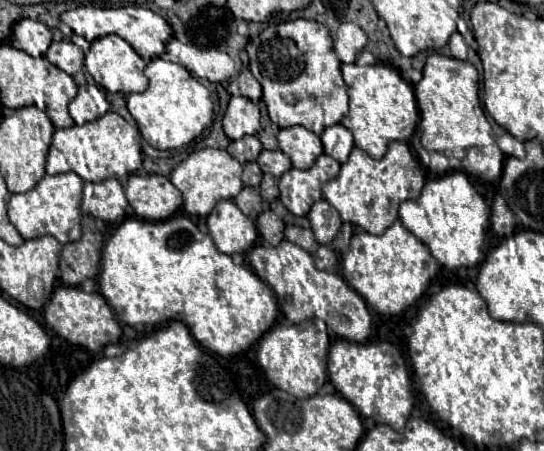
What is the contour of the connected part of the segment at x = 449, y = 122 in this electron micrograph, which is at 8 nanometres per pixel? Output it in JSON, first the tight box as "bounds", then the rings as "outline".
{"bounds":[415,53,505,181],"outline":[[[429,53],[423,79],[415,85],[415,97],[421,111],[417,135],[425,151],[425,155],[419,155],[423,165],[437,175],[445,175],[445,171],[465,171],[483,181],[499,179],[505,155],[497,147],[491,125],[483,113],[477,69],[469,61]]]}

